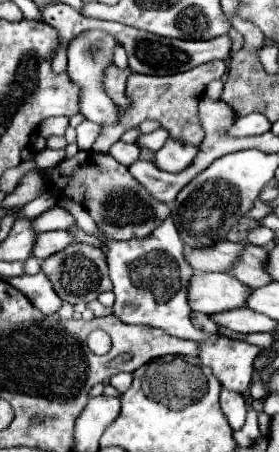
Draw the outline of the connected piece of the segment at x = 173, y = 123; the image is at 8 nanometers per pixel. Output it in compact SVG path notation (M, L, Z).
M214 60L201 64L186 72L168 74L166 76L152 76L147 74L132 73L126 80L126 96L130 98L130 106L122 108L118 106L118 120L114 124L102 126L102 134L96 138L92 150L106 154L108 148L122 138L122 134L130 128L138 128L144 120L156 120L162 128L166 128L174 138L198 146L204 138L202 124L198 122L198 102L204 96L204 88L208 82L218 80L226 72L226 64L223 60Z

